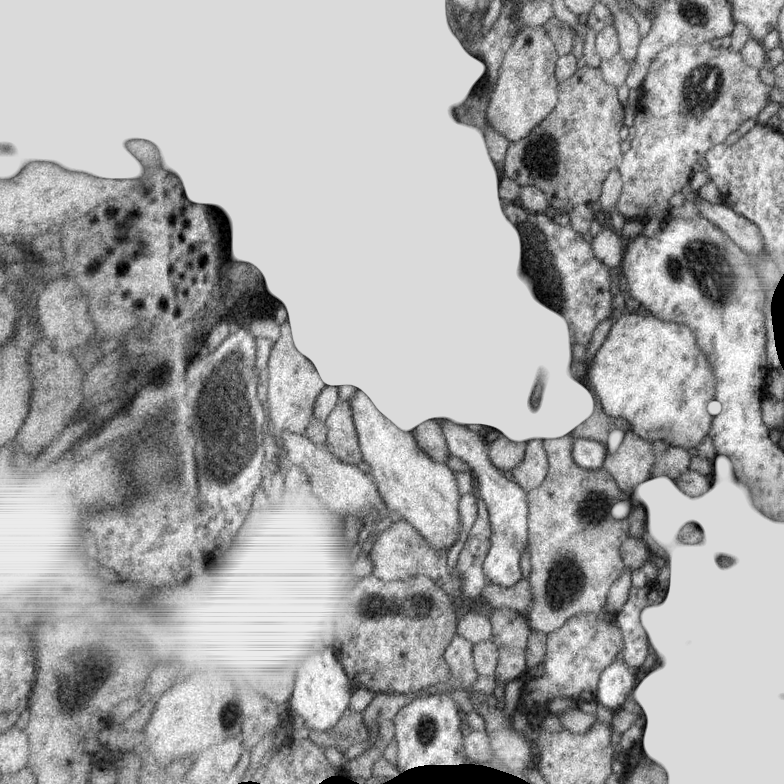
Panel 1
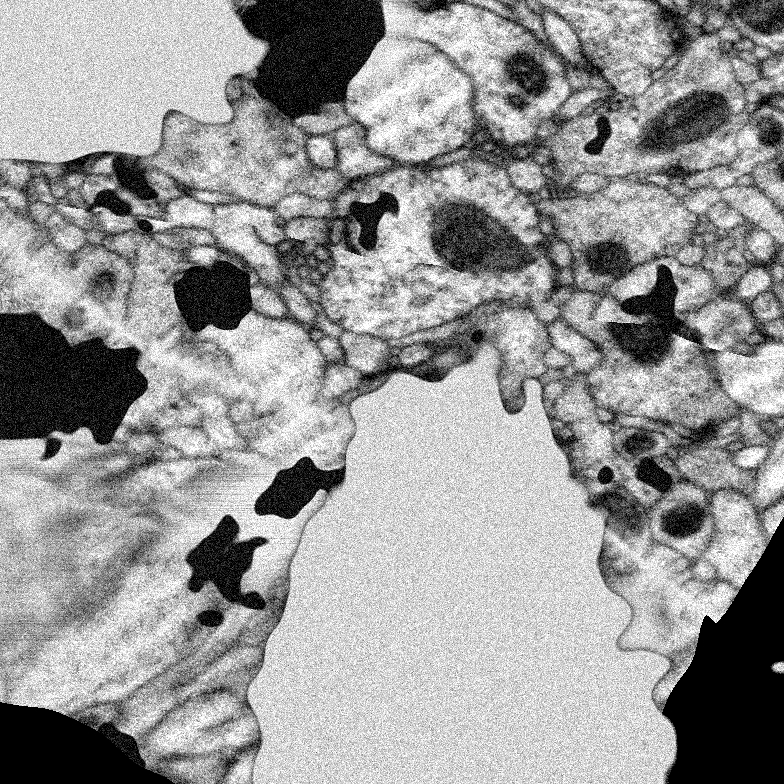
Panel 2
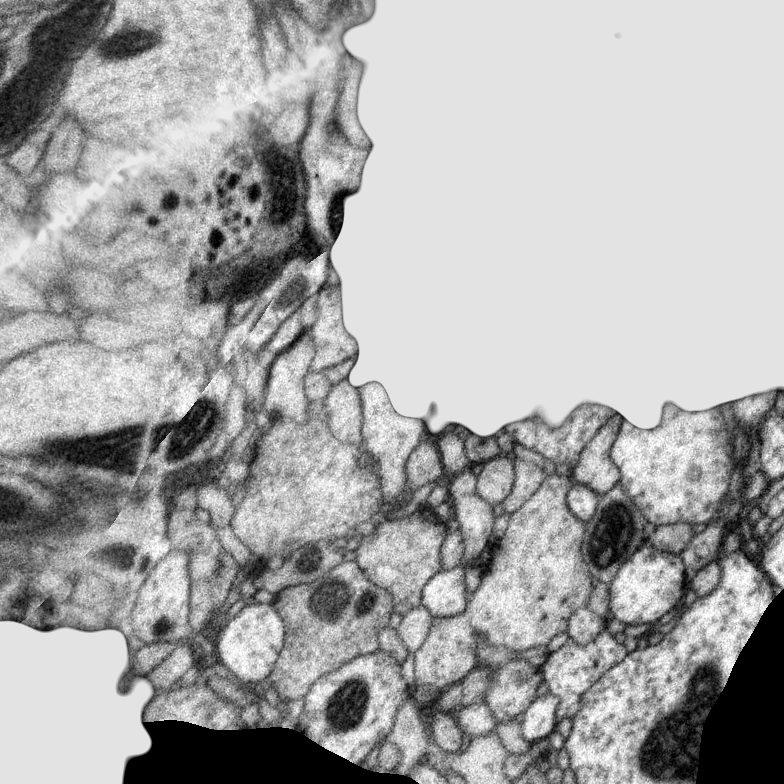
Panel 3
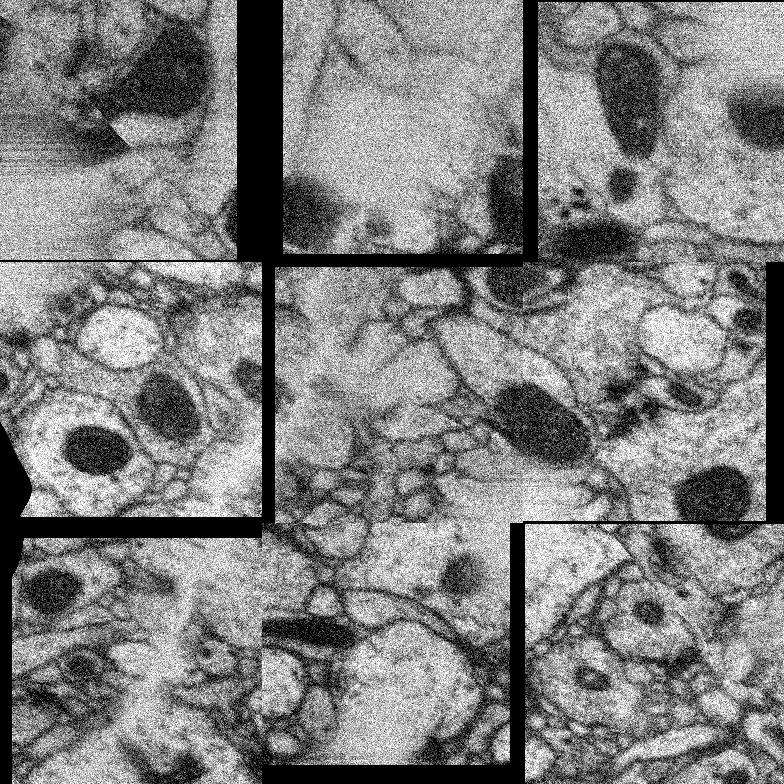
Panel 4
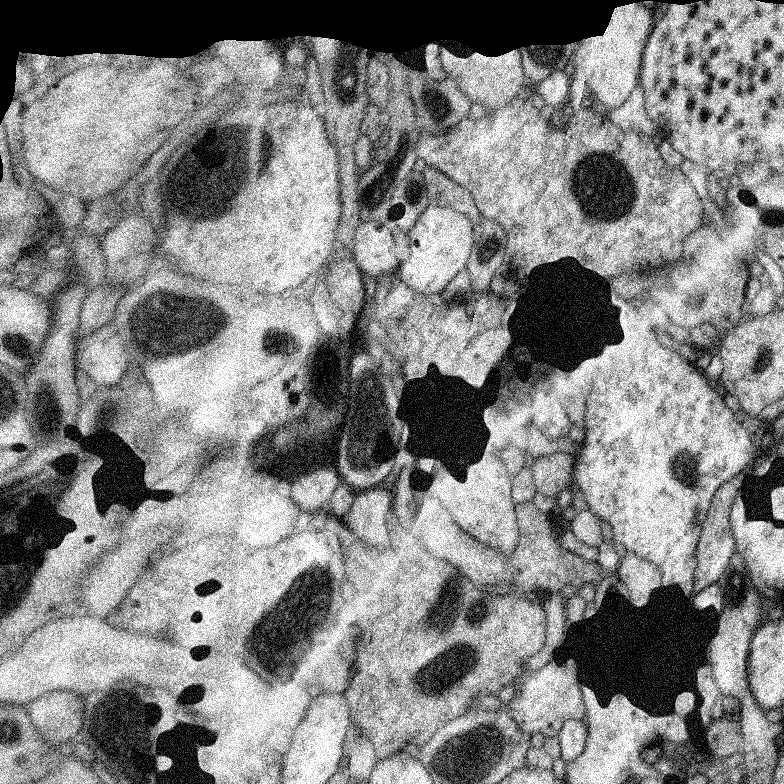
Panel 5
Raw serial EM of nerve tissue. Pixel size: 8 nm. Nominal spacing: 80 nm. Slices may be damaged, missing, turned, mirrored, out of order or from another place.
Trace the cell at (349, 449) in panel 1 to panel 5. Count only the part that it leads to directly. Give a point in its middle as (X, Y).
(541, 565)

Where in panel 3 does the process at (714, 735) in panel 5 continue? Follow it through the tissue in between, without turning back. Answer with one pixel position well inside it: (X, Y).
(585, 626)

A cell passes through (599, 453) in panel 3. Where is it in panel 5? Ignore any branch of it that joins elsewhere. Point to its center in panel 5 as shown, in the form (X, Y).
(717, 545)

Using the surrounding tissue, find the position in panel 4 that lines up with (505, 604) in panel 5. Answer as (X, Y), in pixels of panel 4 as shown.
(343, 432)

